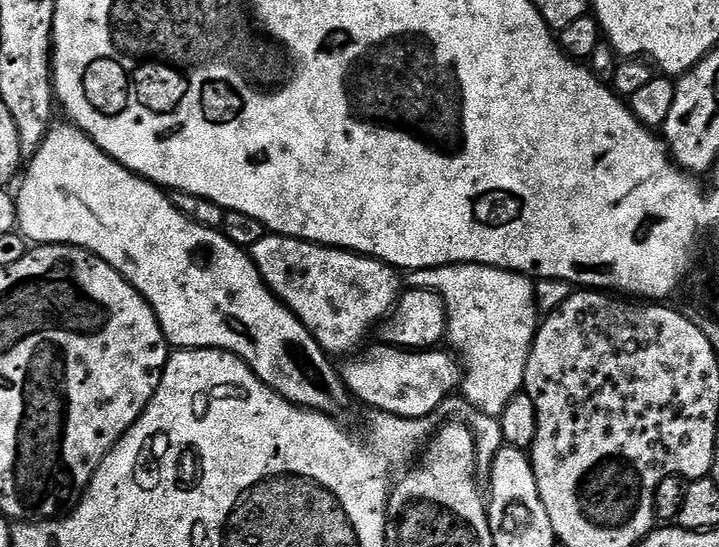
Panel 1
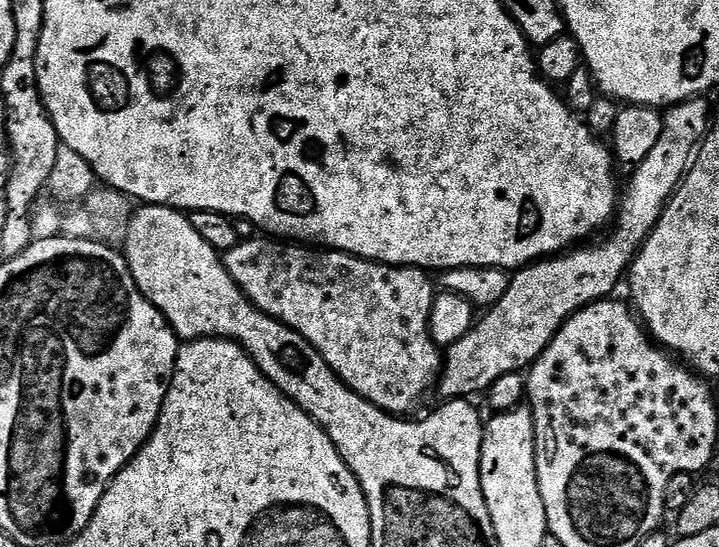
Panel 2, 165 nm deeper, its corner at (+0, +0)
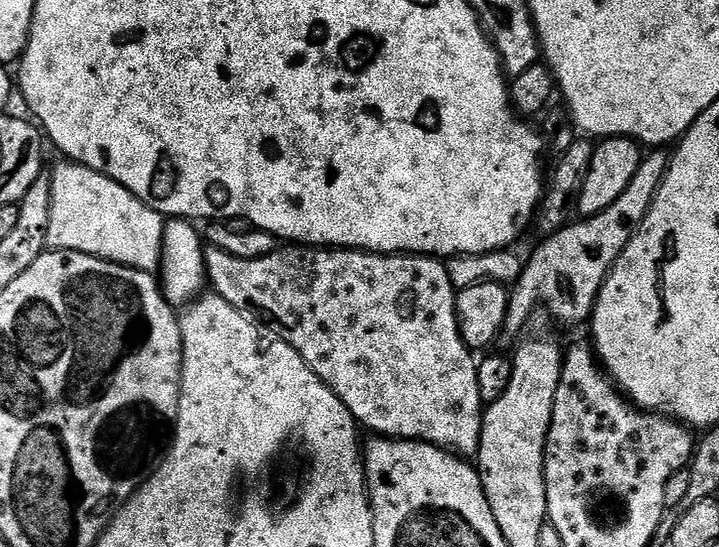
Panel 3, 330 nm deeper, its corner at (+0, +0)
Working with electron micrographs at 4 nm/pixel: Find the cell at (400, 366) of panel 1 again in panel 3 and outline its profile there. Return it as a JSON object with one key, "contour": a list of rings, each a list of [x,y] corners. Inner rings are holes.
{"contour":[[[667,151],[649,152],[652,153],[649,156],[647,153],[641,159],[638,174],[634,174],[630,186],[626,186],[614,206],[602,210],[602,214],[597,216],[585,216],[565,224],[557,232],[551,233],[545,239],[548,240],[545,244],[538,245],[532,257],[527,257],[508,298],[508,313],[504,323],[507,335],[519,337],[519,332],[539,308],[545,308],[560,324],[580,324],[583,320],[585,323],[591,317],[605,278],[630,238],[640,229],[668,169],[670,156]]]}

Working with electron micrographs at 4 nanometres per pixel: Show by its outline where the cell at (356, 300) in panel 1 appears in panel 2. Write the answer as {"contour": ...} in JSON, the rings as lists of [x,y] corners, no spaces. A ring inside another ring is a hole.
{"contour":[[[276,238],[241,239],[223,257],[223,262],[230,278],[258,310],[302,334],[340,381],[366,398],[366,402],[384,412],[408,414],[431,388],[433,391],[442,367],[442,352],[428,332],[434,287],[425,269],[379,264],[348,252],[317,250]]]}

